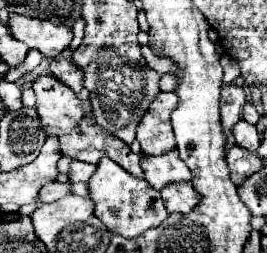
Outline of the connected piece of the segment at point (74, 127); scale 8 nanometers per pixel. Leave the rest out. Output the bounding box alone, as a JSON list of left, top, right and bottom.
[32,73,146,179]

